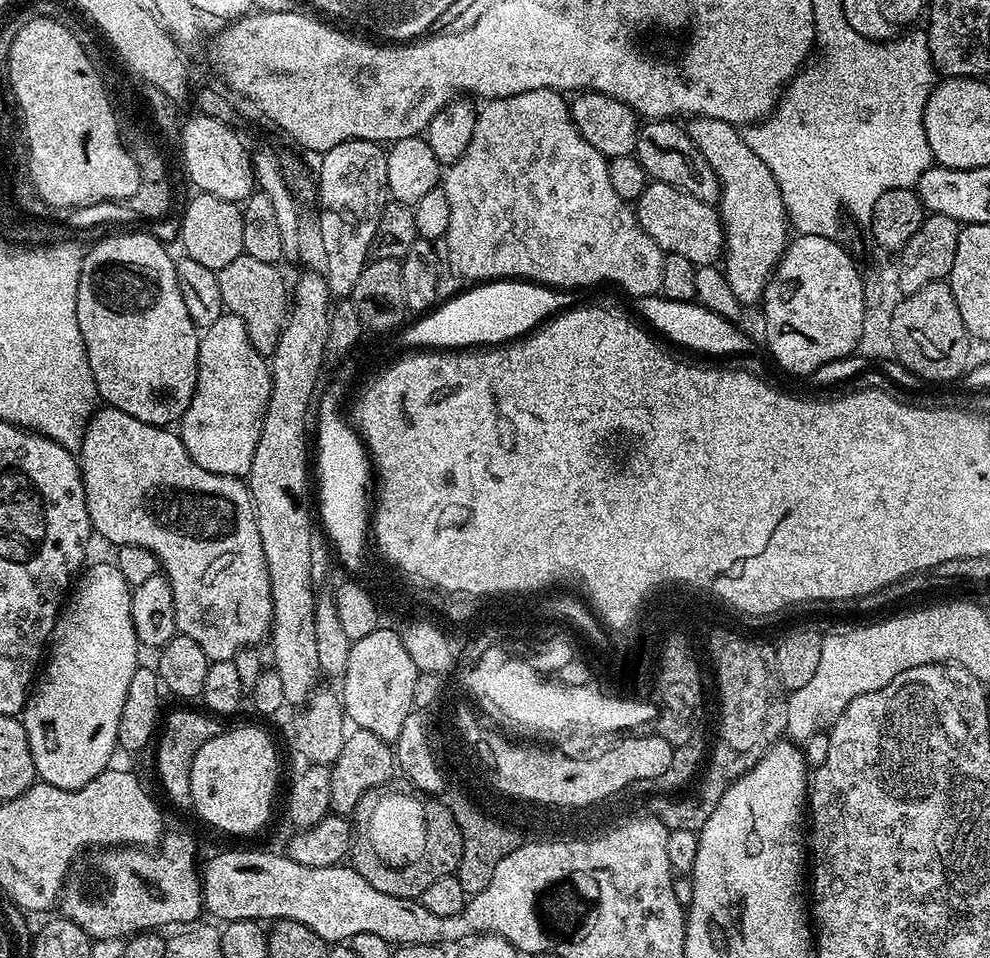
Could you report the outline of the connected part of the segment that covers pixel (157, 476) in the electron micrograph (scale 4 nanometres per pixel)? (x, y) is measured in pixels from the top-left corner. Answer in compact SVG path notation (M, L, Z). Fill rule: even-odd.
M101 407L92 413L88 428L84 431L84 440L78 449L80 477L84 480L86 494L86 510L90 514L93 533L97 537L109 540L113 546L133 544L150 550L159 560L159 567L166 573L170 586L174 590L174 610L176 611L176 631L186 638L194 638L198 646L208 655L209 661L231 660L243 648L259 645L259 640L269 635L272 626L272 591L270 590L270 574L266 570L266 558L262 554L262 538L258 538L258 522L254 514L252 496L248 492L247 483L239 476L223 476L210 474L210 470L202 470L190 458L186 446L180 441L175 431L159 424L138 422L138 418L130 418L130 414L122 414L122 410Z

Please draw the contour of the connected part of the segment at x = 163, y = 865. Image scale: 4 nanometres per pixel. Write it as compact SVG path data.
M170 832L155 850L144 846L104 846L89 851L84 865L73 867L60 889L58 908L64 911L63 919L82 926L93 941L124 940L136 932L163 929L163 924L195 925L204 908L196 844L184 832Z

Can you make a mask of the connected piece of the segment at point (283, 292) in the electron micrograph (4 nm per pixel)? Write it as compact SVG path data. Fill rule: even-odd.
M242 255L234 258L230 266L216 272L225 309L246 322L254 350L265 358L271 357L272 351L278 346L278 338L282 338L284 321L288 319L290 311L290 288L284 285L280 270L270 262L258 262L258 258Z

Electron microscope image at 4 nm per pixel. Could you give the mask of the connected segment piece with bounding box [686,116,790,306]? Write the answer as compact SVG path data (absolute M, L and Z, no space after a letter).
M694 116L687 121L686 131L720 183L718 211L724 224L722 271L726 282L730 282L730 290L734 290L734 298L738 298L741 306L759 305L768 279L790 239L788 211L778 182L774 182L774 174L766 170L766 162L746 146L737 125Z

